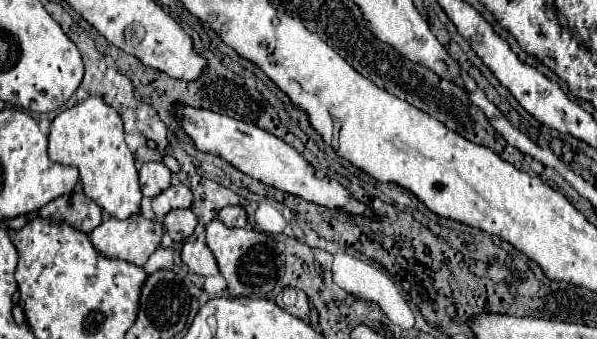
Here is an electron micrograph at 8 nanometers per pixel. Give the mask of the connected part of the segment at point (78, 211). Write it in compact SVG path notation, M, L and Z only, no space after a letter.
M68 194L48 202L38 212L40 218L60 220L76 230L90 234L102 222L102 210L84 194Z

